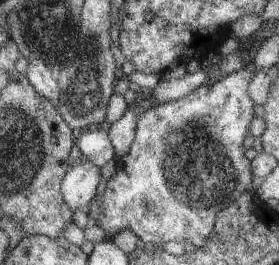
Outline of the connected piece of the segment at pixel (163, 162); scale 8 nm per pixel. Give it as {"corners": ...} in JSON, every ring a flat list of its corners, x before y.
{"corners":[[251,65,239,69,238,71,229,73,224,79,218,79,214,77,206,84,202,84,198,89,195,89,192,93,181,97,178,101,169,101,163,104,153,105,146,111,142,111,140,115,137,115,137,126,135,129,135,138,128,150,128,153,122,157,118,162,118,168,109,181,107,181,106,191,102,195,96,195,91,203,88,205,88,215,92,217,90,223,96,223,102,227,106,233,104,241,112,239,115,233,118,233,123,229,131,229,144,243,154,243,157,247,160,244,168,241,176,241,181,244,196,245,201,248,206,245,207,242,213,236,213,229,215,227,215,221,222,209,227,205,234,203,238,200,244,192,254,191,254,185,252,185,252,167,248,167,248,159,246,159,246,149,244,149,244,139,248,135,248,125,252,123,254,119,254,103,248,95,248,85,254,77,256,72]]}

